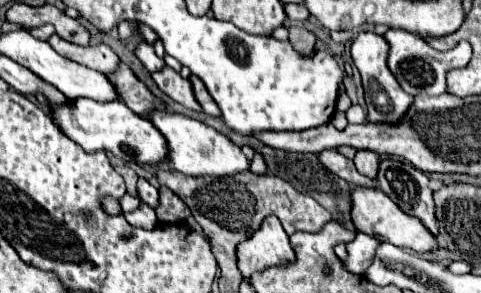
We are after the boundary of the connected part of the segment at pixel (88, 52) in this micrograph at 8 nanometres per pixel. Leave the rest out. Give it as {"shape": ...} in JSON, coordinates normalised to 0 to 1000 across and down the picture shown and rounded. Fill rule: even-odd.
{"shape":[[[108,116],[108,130],[100,130],[100,150],[129,184],[133,198],[162,212],[170,225],[183,225],[191,239],[208,239],[208,246],[237,246],[241,225],[249,218],[245,191],[233,177],[229,157],[220,150],[204,150],[204,157],[162,157],[162,150],[141,150],[137,137],[129,137],[121,116]]]}

